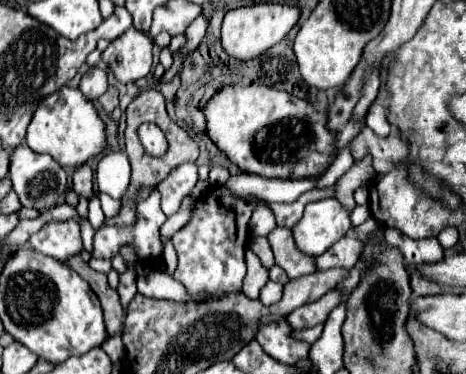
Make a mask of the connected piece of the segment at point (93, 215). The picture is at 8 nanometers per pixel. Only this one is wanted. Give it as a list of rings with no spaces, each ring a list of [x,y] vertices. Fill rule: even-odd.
[[[94,194],[92,198],[90,198],[90,210],[88,210],[88,220],[90,220],[90,224],[94,226],[94,230],[98,230],[100,228],[100,222],[104,222],[104,212],[102,212],[102,208],[100,208],[100,200],[98,200],[98,196]]]

